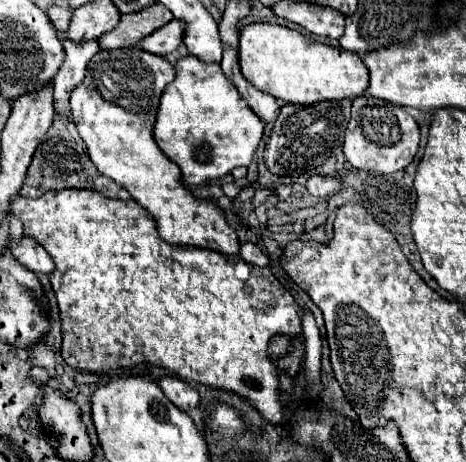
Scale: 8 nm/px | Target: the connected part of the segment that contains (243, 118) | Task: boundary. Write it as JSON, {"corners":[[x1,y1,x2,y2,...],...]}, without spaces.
{"corners":[[183,56,173,68,175,80,161,94,153,138,181,168,181,180,191,186,203,184,229,174,237,166,249,166,263,136,263,124,227,80,221,66,201,64,195,56]]}

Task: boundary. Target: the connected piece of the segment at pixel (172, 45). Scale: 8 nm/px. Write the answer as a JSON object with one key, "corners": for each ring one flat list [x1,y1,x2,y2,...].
{"corners":[[171,20,169,24,157,28,149,36,145,36,135,46,141,48,141,50,147,50,151,54,165,56,165,54,173,52,179,44,181,44,181,22,179,20]]}

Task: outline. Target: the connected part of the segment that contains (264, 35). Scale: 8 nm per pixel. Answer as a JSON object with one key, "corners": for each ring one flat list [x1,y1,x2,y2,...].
{"corners":[[249,24,241,30,239,62,243,76,261,92,289,104,357,98,369,88,369,70,357,54,311,40,277,24]]}

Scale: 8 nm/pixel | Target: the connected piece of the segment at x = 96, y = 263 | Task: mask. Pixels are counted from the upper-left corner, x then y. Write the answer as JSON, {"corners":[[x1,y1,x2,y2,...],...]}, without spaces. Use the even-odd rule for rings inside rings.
{"corners":[[61,190,61,192,47,192,41,198,33,200,33,198,23,198,17,196,13,198,13,208,11,212,23,222,25,228,25,236,33,238,33,240,43,240,43,248,53,256,53,262,57,264,57,272,53,272,51,284,61,308,61,322,63,322,63,360,77,368,77,370,89,370,89,372,105,372,105,370,121,370,121,368,133,368,137,364,155,364,159,368,165,368,185,380,197,382,197,384,205,384,211,388,221,388,227,392,235,392,241,398,245,398,269,424,273,426,281,426,283,418,285,418,285,408,279,400,279,374,287,372,289,376,297,376,303,356,305,356,305,342,303,342,303,328,301,328,301,318,303,318,303,308,295,302,295,298,291,298,291,294,279,286,281,282,275,278,275,274,271,272,271,268,257,268,247,264,241,256,223,256,215,250,205,250,205,248,193,248,193,246,173,246,167,244,163,238,159,238,157,232,157,224,153,220,153,216,135,200,111,200,101,196,99,192,93,190],[283,334,289,338,297,338,291,342,291,348,287,350,285,356,281,356,281,360,271,360,269,356,269,342,273,336]]}

